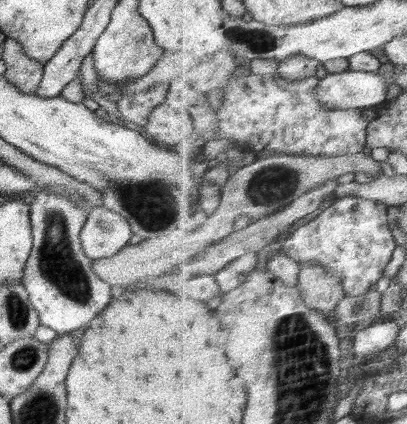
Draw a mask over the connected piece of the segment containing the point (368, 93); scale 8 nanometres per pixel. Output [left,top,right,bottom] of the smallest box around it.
[315,71,390,110]

